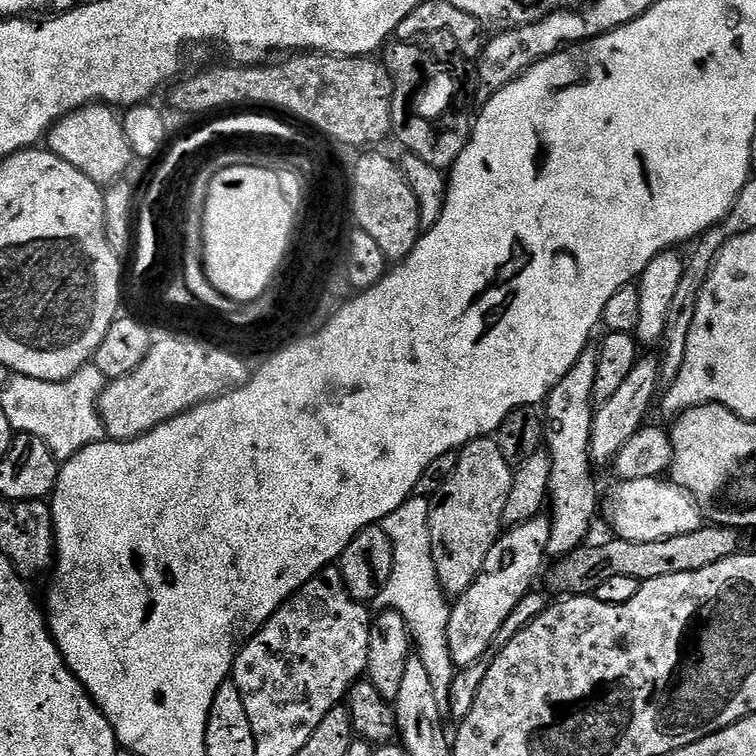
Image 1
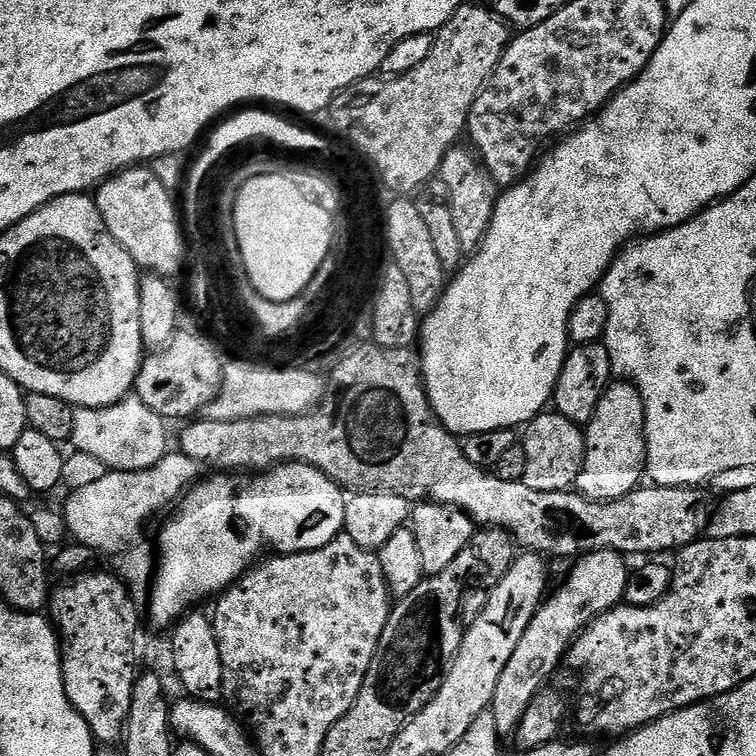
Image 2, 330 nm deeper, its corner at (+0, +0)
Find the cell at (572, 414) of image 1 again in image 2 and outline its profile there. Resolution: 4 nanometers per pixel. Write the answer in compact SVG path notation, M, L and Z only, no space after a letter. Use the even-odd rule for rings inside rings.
M610 550L588 552L573 564L576 565L569 570L568 581L545 599L530 626L526 626L522 642L518 642L510 662L506 662L506 670L502 670L502 678L498 678L498 690L494 690L491 711L501 738L515 733L522 722L522 714L526 714L530 702L534 702L534 694L538 694L541 686L565 663L568 647L577 636L602 614L621 607L630 575L629 561L621 553Z

